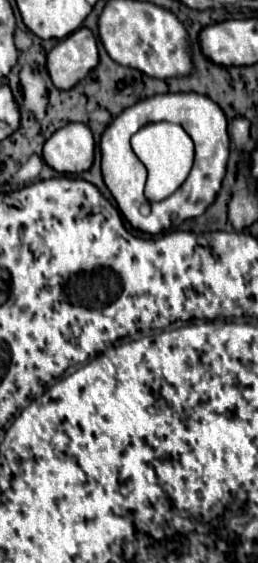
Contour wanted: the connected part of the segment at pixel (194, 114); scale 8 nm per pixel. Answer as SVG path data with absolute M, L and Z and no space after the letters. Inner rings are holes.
M164 93L164 95L154 95L148 99L142 99L134 103L132 107L124 109L102 133L100 139L100 151L102 151L102 175L104 183L110 189L118 209L126 217L126 221L148 235L160 235L162 229L168 231L176 225L180 225L186 219L200 217L216 199L222 179L226 175L226 163L228 163L228 145L230 137L226 131L226 115L224 111L206 95L198 93ZM158 121L170 121L178 123L184 127L184 131L192 137L194 147L196 147L196 159L194 167L188 175L188 179L182 183L182 187L172 193L170 197L162 201L150 201L144 195L144 167L134 165L132 167L132 147L130 147L130 137L144 125L148 123L158 123Z

